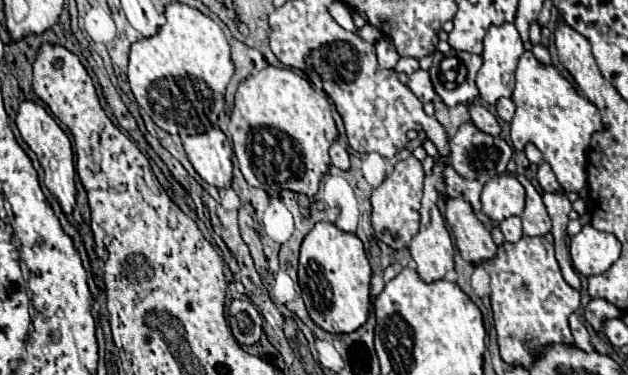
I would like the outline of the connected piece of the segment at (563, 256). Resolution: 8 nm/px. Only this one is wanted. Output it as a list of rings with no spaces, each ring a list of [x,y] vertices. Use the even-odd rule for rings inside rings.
[[[543,192],[543,202],[547,206],[547,212],[551,216],[551,222],[553,222],[553,238],[555,238],[555,256],[557,256],[557,262],[561,266],[561,272],[563,272],[563,278],[573,286],[573,288],[581,288],[581,282],[579,282],[579,276],[577,272],[573,270],[571,266],[571,260],[569,260],[569,252],[567,252],[567,244],[565,244],[565,238],[567,238],[567,214],[571,212],[571,202],[567,200],[565,193],[553,193]]]

